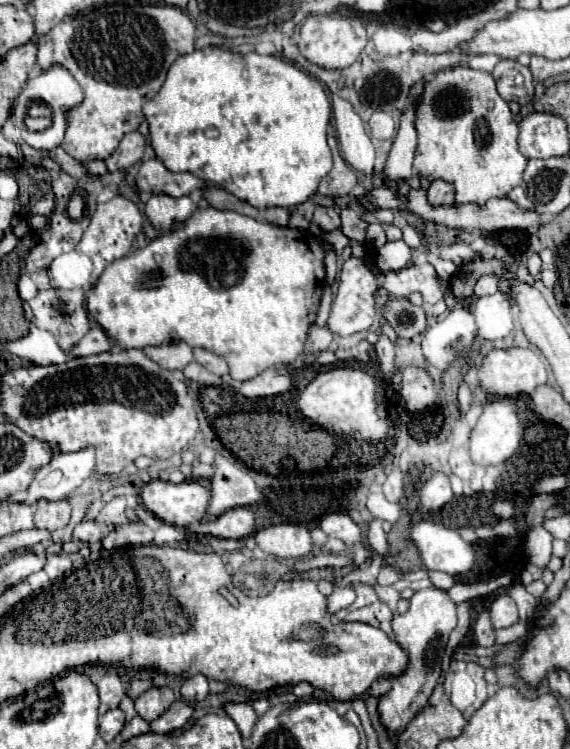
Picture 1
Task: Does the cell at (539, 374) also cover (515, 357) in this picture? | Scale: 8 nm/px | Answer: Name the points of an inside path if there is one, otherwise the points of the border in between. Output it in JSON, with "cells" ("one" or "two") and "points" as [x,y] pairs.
{"cells":"one","points":[[540,371]]}

